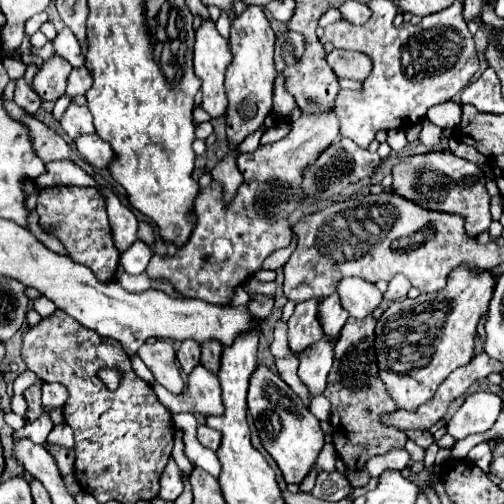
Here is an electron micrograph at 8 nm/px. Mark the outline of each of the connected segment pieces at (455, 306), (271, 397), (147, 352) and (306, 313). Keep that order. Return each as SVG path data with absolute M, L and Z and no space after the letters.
M456 268L442 290L434 294L420 294L416 300L404 298L400 302L392 302L386 308L382 318L376 322L376 352L380 356L380 378L384 380L390 396L398 402L398 408L416 410L420 404L434 396L436 388L450 376L450 372L472 360L476 326L480 316L488 312L494 284L496 278L490 272L476 274L470 268Z
M258 366L252 374L248 390L248 410L254 418L254 426L258 428L262 446L276 460L284 480L288 484L300 484L304 476L314 468L316 458L324 446L324 432L320 430L318 418L290 390L290 386L266 366Z
M156 340L154 344L144 344L138 350L138 356L152 370L158 384L162 384L172 394L182 394L184 380L180 376L180 368L176 366L176 350L172 342Z
M318 300L300 302L296 304L296 310L288 320L288 348L294 354L300 354L322 336L322 326L316 318L316 308Z

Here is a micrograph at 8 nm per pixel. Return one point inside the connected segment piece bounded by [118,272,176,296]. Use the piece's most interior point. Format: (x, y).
(133, 283)

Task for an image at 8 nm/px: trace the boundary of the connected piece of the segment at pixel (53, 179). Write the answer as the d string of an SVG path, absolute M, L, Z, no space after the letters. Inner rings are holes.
M68 160L50 162L46 168L44 176L36 180L40 186L98 186L92 176Z

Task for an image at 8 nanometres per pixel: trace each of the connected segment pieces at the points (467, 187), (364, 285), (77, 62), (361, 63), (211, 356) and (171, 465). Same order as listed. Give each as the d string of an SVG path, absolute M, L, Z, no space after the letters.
M432 150L426 154L406 156L392 168L392 192L398 196L436 212L458 214L464 218L464 228L470 238L480 236L488 230L490 216L490 196L484 186L486 176L480 166L454 156L450 150Z
M348 278L338 284L338 296L342 300L342 306L350 312L354 318L366 318L370 316L380 304L382 304L382 292L360 278Z
M64 28L52 42L54 42L56 54L62 56L64 60L68 60L72 68L84 66L84 56L82 56L80 44L78 44L78 40L76 40L76 36L72 34L70 28Z
M332 50L330 54L326 54L326 62L338 78L352 78L358 82L364 82L368 72L372 70L368 56L364 56L360 52Z
M210 340L208 344L202 346L202 366L214 374L218 374L218 370L220 370L220 356L222 356L222 344L220 342Z
M174 460L168 462L168 468L164 470L162 478L160 478L160 498L162 500L176 500L182 494L182 470L178 468L178 464Z

